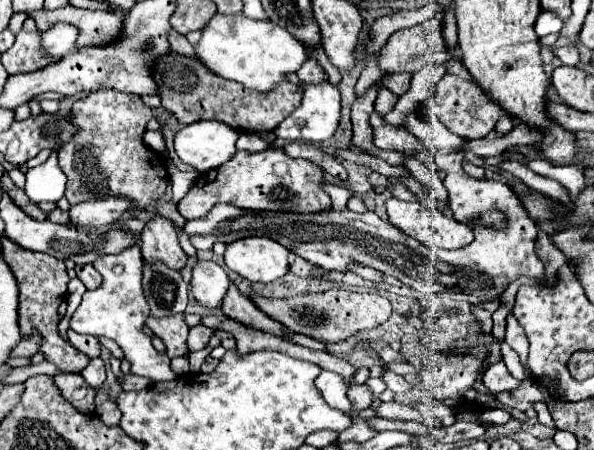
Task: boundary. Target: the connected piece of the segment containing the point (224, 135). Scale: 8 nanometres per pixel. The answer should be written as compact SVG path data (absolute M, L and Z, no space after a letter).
M195 122L185 126L175 136L177 156L195 168L197 172L215 170L237 152L235 142L239 138L237 130L221 122Z

